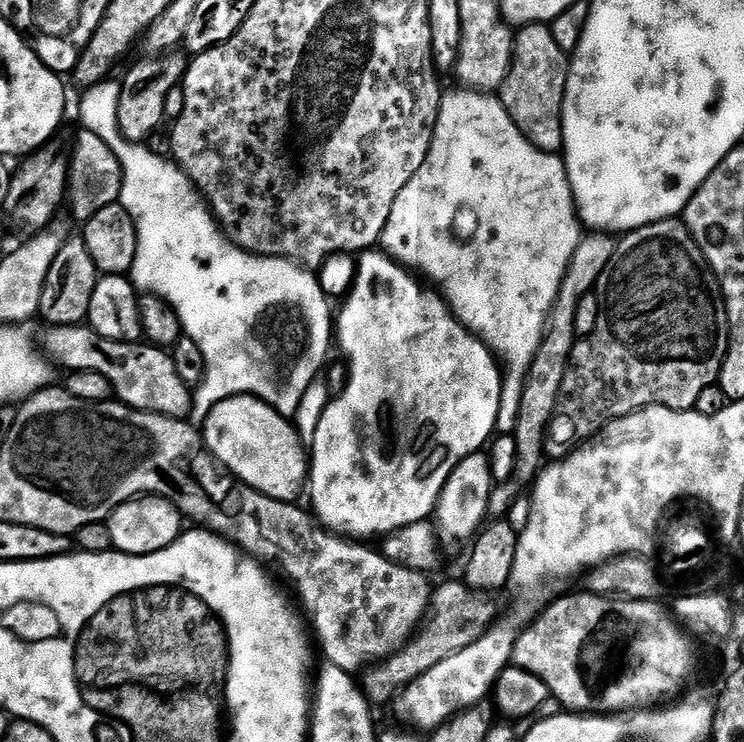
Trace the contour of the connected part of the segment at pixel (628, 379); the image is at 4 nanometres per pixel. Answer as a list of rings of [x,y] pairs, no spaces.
[[[683,219],[659,220],[627,233],[617,243],[614,258],[600,275],[594,293],[600,303],[598,326],[572,347],[556,417],[550,425],[551,443],[563,450],[587,441],[612,420],[655,404],[675,412],[693,411],[702,390],[719,381],[728,353],[728,315],[720,285]]]

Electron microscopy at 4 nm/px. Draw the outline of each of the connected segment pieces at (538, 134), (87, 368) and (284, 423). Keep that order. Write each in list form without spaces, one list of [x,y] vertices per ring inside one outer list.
[[[525,25],[517,33],[512,68],[501,88],[500,101],[524,137],[544,152],[559,153],[563,149],[562,115],[569,63],[547,25]]]
[[[79,324],[48,326],[44,330],[43,355],[49,361],[57,360],[69,373],[102,374],[119,403],[159,416],[184,418],[191,413],[193,393],[190,385],[178,378],[178,370],[174,370],[174,362],[165,349],[147,342],[123,344],[121,340],[107,340],[94,329]]]
[[[231,396],[218,402],[210,410],[210,414],[202,421],[202,439],[204,447],[208,449],[211,459],[221,469],[229,468],[235,479],[249,484],[254,490],[266,494],[275,500],[289,502],[297,499],[300,491],[305,491],[306,481],[310,476],[310,458],[297,435],[293,421],[286,416],[277,416],[263,400],[255,396]]]

